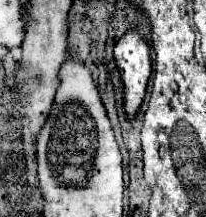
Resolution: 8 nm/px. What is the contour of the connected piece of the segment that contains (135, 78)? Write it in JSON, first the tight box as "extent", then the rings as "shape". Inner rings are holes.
{"extent":[115,29,151,117],"shape":[[[129,29],[115,45],[115,61],[125,85],[125,111],[133,117],[145,97],[151,75],[151,47],[141,31]]]}

